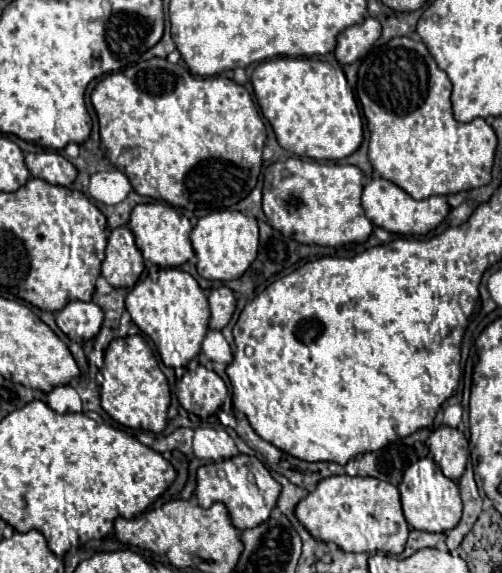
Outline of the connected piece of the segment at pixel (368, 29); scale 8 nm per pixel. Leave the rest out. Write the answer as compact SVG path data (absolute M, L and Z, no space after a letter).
M366 16L362 24L354 24L342 30L336 38L336 48L334 48L336 60L344 66L344 64L352 64L358 58L366 56L370 46L378 40L380 30L382 30L380 22L370 16Z

